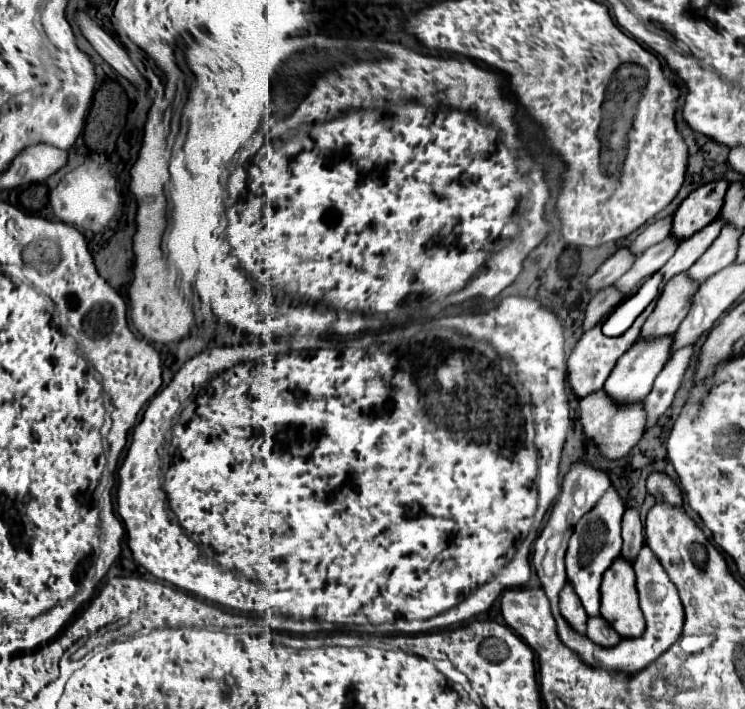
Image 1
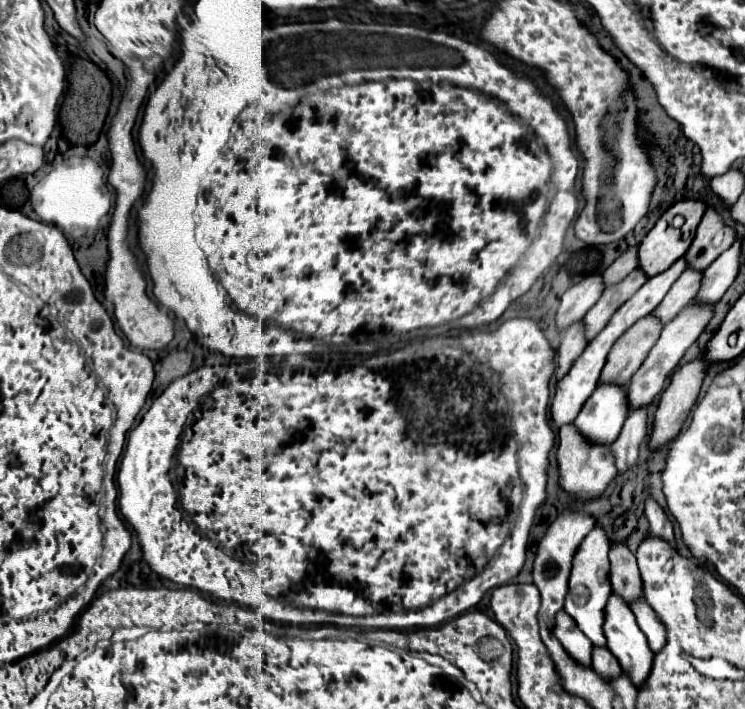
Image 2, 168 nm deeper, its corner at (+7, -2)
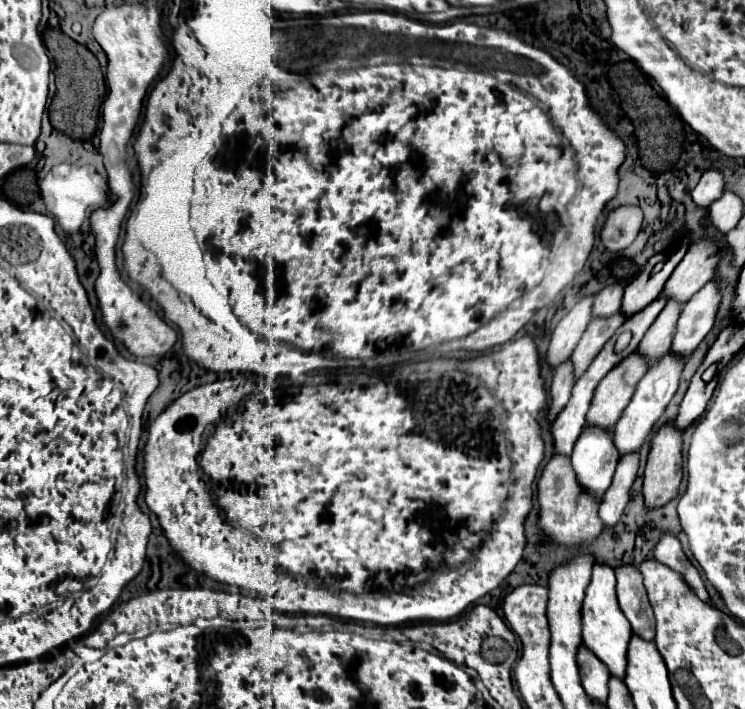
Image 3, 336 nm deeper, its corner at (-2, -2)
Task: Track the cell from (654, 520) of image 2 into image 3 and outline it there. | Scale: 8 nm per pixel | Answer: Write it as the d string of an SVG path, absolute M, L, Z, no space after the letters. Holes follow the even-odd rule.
M663 533L657 547L655 547L655 559L659 559L661 563L669 565L671 569L679 571L687 583L693 587L693 591L703 599L703 601L709 601L709 595L705 591L705 585L699 577L699 571L693 567L693 563L685 557L683 549L681 549L681 543L679 539L673 535L673 533Z

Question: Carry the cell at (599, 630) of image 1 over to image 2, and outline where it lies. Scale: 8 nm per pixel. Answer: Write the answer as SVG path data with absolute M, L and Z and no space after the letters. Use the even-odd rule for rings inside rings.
M594 647L594 653L592 653L592 669L604 681L614 681L614 679L618 679L622 675L620 665L616 663L616 657L608 649L600 649L600 647Z

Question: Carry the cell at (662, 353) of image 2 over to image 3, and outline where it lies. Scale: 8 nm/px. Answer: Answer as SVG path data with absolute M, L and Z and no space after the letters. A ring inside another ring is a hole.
M665 353L665 359L661 359L661 363L657 363L657 367L651 367L645 373L645 377L639 381L633 399L629 401L621 419L617 421L617 427L613 429L615 431L613 441L615 441L615 447L619 449L621 455L631 453L631 451L639 451L639 447L643 445L643 441L651 433L653 425L657 423L657 419L663 415L667 403L675 395L675 391L679 387L679 377L681 377L683 367L685 367L685 363L681 363L681 359L673 359L673 355Z

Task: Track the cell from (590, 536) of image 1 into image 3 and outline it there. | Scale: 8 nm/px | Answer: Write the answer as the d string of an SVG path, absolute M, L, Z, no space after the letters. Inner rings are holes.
M595 563L591 583L585 591L583 609L581 609L581 621L583 621L583 643L609 667L611 675L623 679L625 667L627 667L627 643L631 637L631 627L625 615L621 615L621 607L617 607L617 595L615 595L615 571L607 567L607 563Z

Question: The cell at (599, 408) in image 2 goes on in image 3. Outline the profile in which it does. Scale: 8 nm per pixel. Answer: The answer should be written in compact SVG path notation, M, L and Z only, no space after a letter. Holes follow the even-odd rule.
M585 427L581 439L577 439L577 447L573 447L571 461L581 487L595 497L603 497L619 461L613 447L613 431L605 433Z

